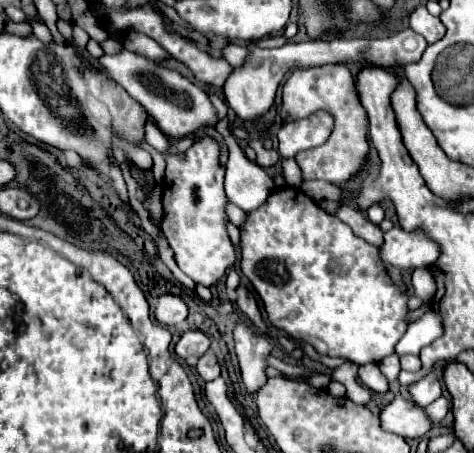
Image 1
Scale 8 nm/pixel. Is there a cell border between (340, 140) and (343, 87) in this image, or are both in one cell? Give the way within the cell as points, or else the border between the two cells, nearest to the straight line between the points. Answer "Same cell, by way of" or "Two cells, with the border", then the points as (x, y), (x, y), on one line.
Same cell, by way of (340, 114)

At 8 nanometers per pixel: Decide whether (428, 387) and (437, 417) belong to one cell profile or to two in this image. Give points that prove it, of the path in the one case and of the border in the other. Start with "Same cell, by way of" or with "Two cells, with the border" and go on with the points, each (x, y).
Two cells, with the border (424, 409), (426, 408), (426, 406), (429, 406), (430, 404), (432, 404), (432, 402), (435, 402), (438, 398), (440, 398), (440, 396), (444, 395)

